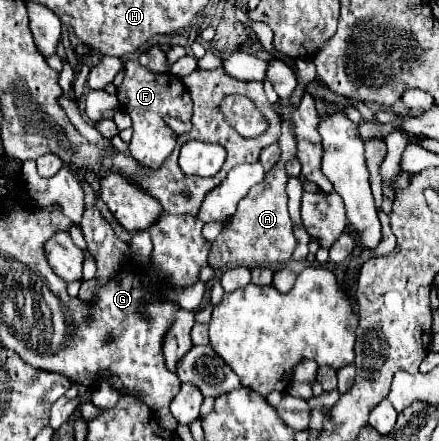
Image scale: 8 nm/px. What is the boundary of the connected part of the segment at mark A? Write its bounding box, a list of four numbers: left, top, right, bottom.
[210,123,296,269]

